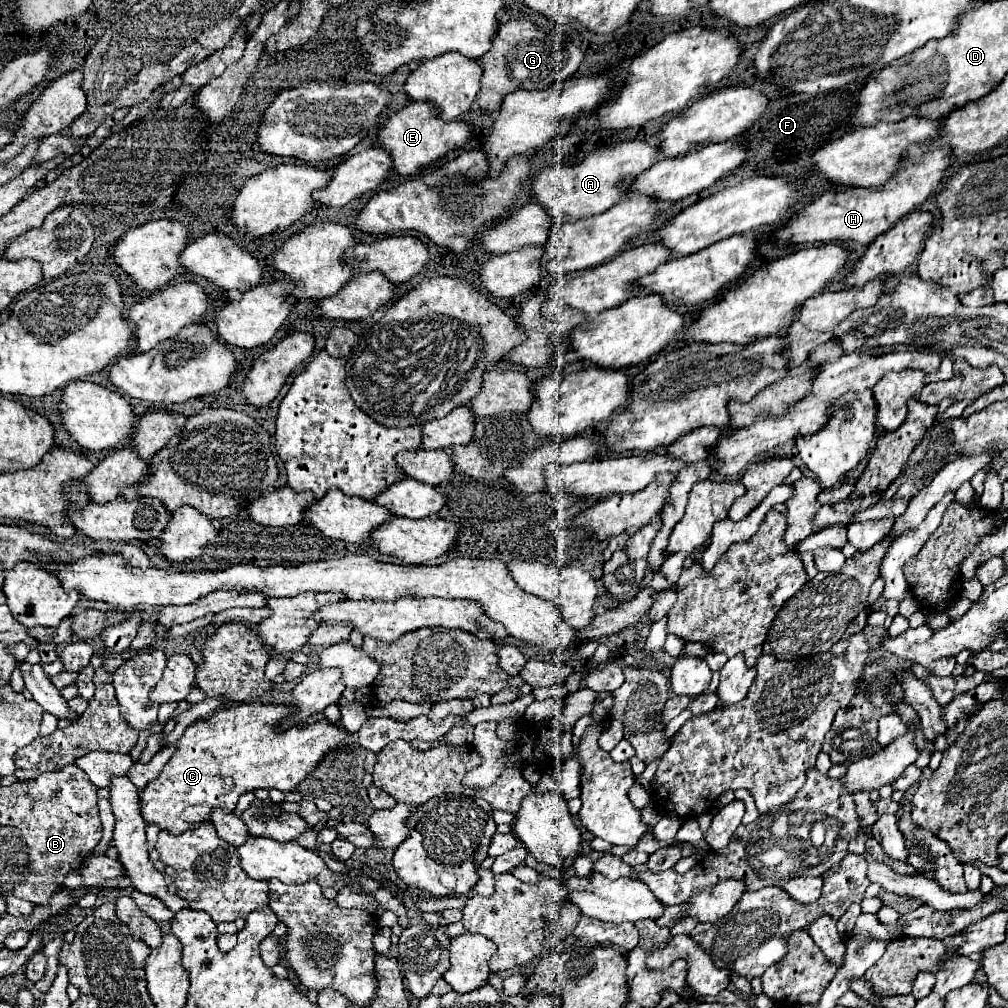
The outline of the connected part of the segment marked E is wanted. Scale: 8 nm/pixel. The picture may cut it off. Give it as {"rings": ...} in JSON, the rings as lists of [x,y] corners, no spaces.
{"rings":[[[409,101],[403,109],[391,113],[385,123],[377,131],[379,145],[391,155],[393,161],[393,171],[401,177],[417,173],[425,163],[431,163],[445,153],[453,151],[455,147],[461,147],[471,135],[471,127],[463,121],[443,121],[435,107],[429,103],[419,103],[419,101]]]}

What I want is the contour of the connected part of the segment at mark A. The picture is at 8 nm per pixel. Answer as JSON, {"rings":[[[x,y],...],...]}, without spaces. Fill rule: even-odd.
{"rings":[[[627,141],[615,147],[603,147],[589,153],[583,161],[575,165],[549,165],[533,177],[529,185],[531,197],[549,211],[553,221],[567,223],[573,219],[589,217],[607,211],[611,205],[619,203],[625,193],[625,185],[633,181],[639,173],[651,167],[659,159],[659,149],[645,141]]]}

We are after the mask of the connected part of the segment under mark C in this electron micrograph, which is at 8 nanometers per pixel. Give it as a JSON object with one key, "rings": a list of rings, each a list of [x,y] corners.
{"rings":[[[243,703],[229,709],[215,711],[207,721],[197,721],[187,727],[185,735],[179,739],[179,749],[163,767],[161,775],[151,781],[141,797],[141,813],[147,823],[157,823],[161,829],[179,835],[203,821],[211,819],[213,809],[223,809],[233,813],[237,799],[255,789],[279,789],[293,791],[301,781],[307,779],[311,771],[323,761],[323,757],[331,751],[349,751],[357,749],[357,741],[351,733],[341,727],[341,723],[331,723],[327,719],[315,723],[303,723],[299,727],[289,727],[287,731],[275,731],[275,723],[287,715],[285,705],[263,705],[263,703]]]}

